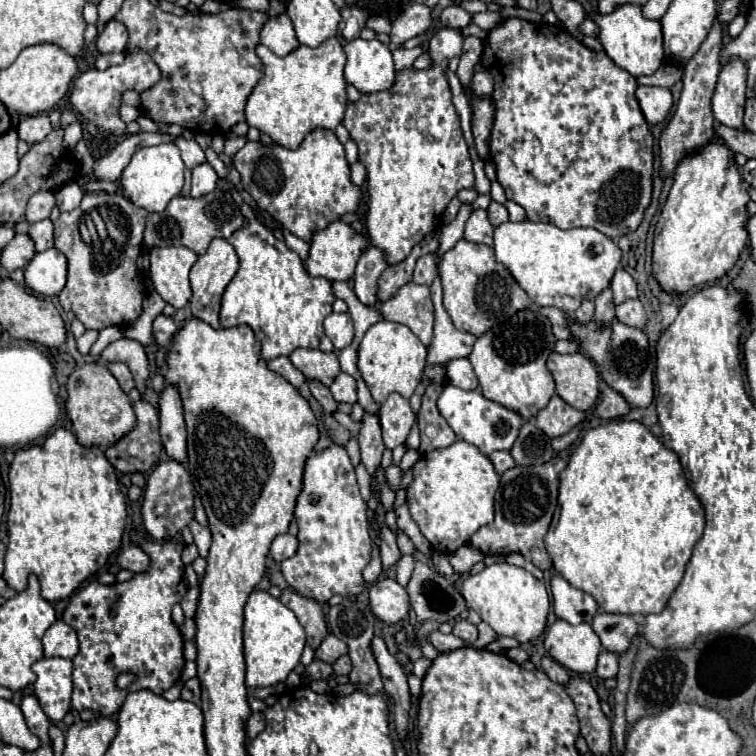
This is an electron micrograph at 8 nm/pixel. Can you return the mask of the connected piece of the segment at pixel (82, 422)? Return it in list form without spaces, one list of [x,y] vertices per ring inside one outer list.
[[[85,363],[81,367],[75,367],[67,381],[67,393],[69,399],[65,409],[73,421],[71,430],[78,442],[85,447],[111,447],[137,423],[129,397],[121,391],[117,379],[103,363]]]

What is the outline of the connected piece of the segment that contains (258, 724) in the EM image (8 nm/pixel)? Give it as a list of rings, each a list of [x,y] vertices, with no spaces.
[[[253,713],[247,721],[247,737],[253,739],[265,729],[265,715],[263,713]]]

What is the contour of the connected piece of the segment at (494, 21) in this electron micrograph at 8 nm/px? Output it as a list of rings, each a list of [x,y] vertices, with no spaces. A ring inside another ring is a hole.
[[[485,11],[485,13],[475,13],[475,15],[471,17],[471,21],[473,21],[477,27],[481,27],[483,31],[489,31],[489,29],[493,29],[493,25],[499,25],[503,19],[501,19],[499,13]]]

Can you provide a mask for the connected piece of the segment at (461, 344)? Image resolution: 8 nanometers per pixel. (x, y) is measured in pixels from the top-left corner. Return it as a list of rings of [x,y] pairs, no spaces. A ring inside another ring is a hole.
[[[439,275],[435,277],[429,289],[431,289],[433,307],[435,307],[435,327],[433,327],[433,339],[427,351],[427,363],[445,365],[447,361],[457,357],[469,357],[475,337],[467,331],[455,329],[455,325],[449,321],[449,315],[443,307],[443,287],[441,287]]]

